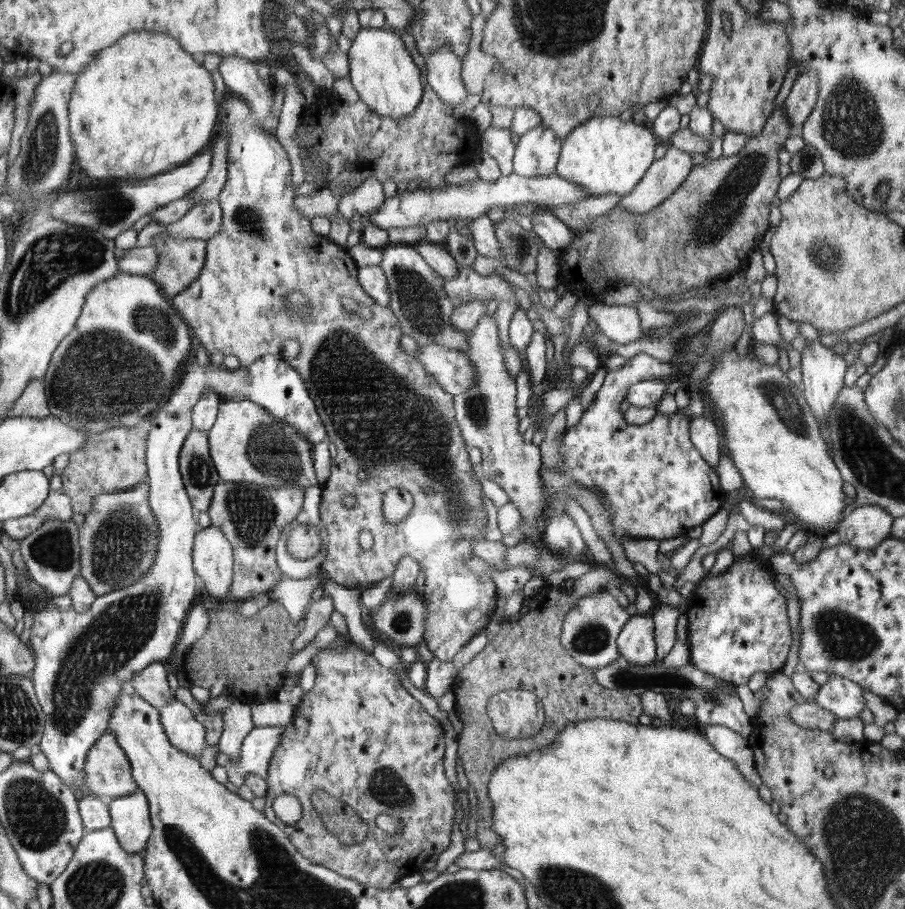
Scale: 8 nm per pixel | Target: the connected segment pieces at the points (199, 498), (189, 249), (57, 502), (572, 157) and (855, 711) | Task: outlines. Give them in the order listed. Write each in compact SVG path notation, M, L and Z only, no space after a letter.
M191 430L187 434L183 450L179 452L179 470L191 504L197 508L197 514L207 512L207 506L211 506L215 486L219 482L219 472L209 460L205 432Z
M157 238L151 246L157 252L157 266L151 272L151 280L163 288L167 298L185 292L207 264L207 240Z
M51 490L51 494L43 500L43 504L31 516L5 520L3 530L11 540L21 542L27 536L31 536L43 524L43 520L63 520L65 522L69 518L75 518L73 508L71 508L71 498L63 494L63 490Z
M615 116L589 118L573 128L561 142L555 176L575 184L591 198L605 194L615 194L619 198L627 196L651 168L651 162L655 162L653 150L659 144L659 140L645 126L641 126L641 122L621 122Z
M829 676L827 684L819 688L809 704L817 704L819 708L831 712L837 720L859 718L859 714L867 708L861 686L837 676Z

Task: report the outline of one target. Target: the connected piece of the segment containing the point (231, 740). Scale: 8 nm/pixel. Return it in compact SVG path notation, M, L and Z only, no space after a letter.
M233 700L233 706L221 710L219 714L223 714L223 732L217 746L231 762L235 762L241 754L243 738L255 728L251 720L251 702Z

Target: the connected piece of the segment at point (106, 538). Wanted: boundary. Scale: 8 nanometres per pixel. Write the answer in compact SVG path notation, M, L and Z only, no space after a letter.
M145 480L143 484L135 484L127 488L125 492L115 492L115 494L103 494L95 496L91 500L91 510L79 518L79 546L81 546L81 570L79 576L87 580L95 596L105 596L117 590L123 590L135 582L139 582L155 564L157 558L157 548L159 548L159 524L155 514L151 512L151 502L149 502L149 482Z

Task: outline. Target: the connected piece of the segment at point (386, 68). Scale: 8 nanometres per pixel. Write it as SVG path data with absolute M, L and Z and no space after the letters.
M359 28L357 36L351 40L347 52L349 58L349 78L359 94L359 100L377 116L389 116L399 120L415 112L421 98L421 76L419 68L411 62L403 42L389 28Z

